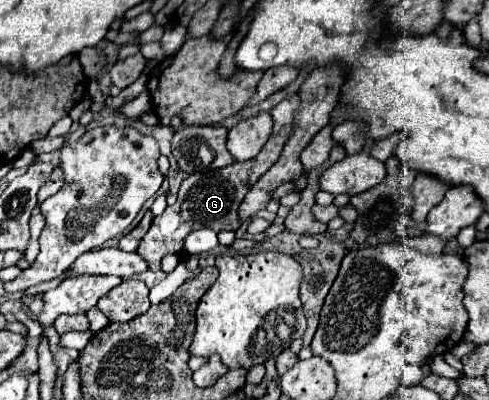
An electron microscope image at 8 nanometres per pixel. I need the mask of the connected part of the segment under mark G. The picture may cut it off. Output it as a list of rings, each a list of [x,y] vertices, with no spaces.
[[[299,93],[287,95],[277,107],[273,107],[273,111],[271,111],[273,121],[275,121],[273,133],[271,133],[267,145],[259,151],[257,157],[253,157],[249,161],[237,161],[237,163],[227,165],[223,169],[193,173],[181,183],[181,189],[179,189],[175,205],[169,205],[159,217],[153,219],[147,235],[139,243],[137,251],[147,259],[149,269],[153,269],[153,271],[161,269],[161,259],[167,253],[181,253],[183,241],[193,229],[209,227],[215,233],[219,233],[223,229],[231,229],[231,231],[239,229],[241,221],[237,217],[237,209],[239,209],[245,193],[279,159],[279,153],[283,151],[283,145],[287,143],[287,137],[291,137],[291,129],[293,129],[291,121],[295,119],[295,109],[299,109]]]

